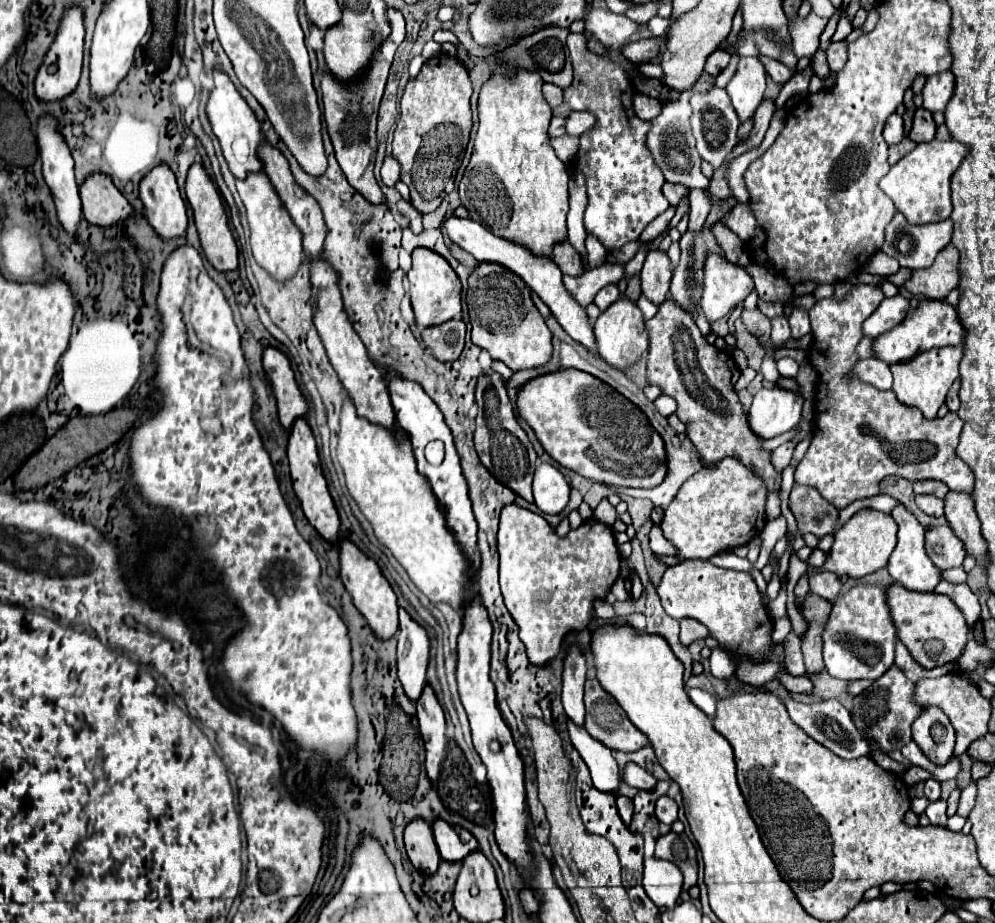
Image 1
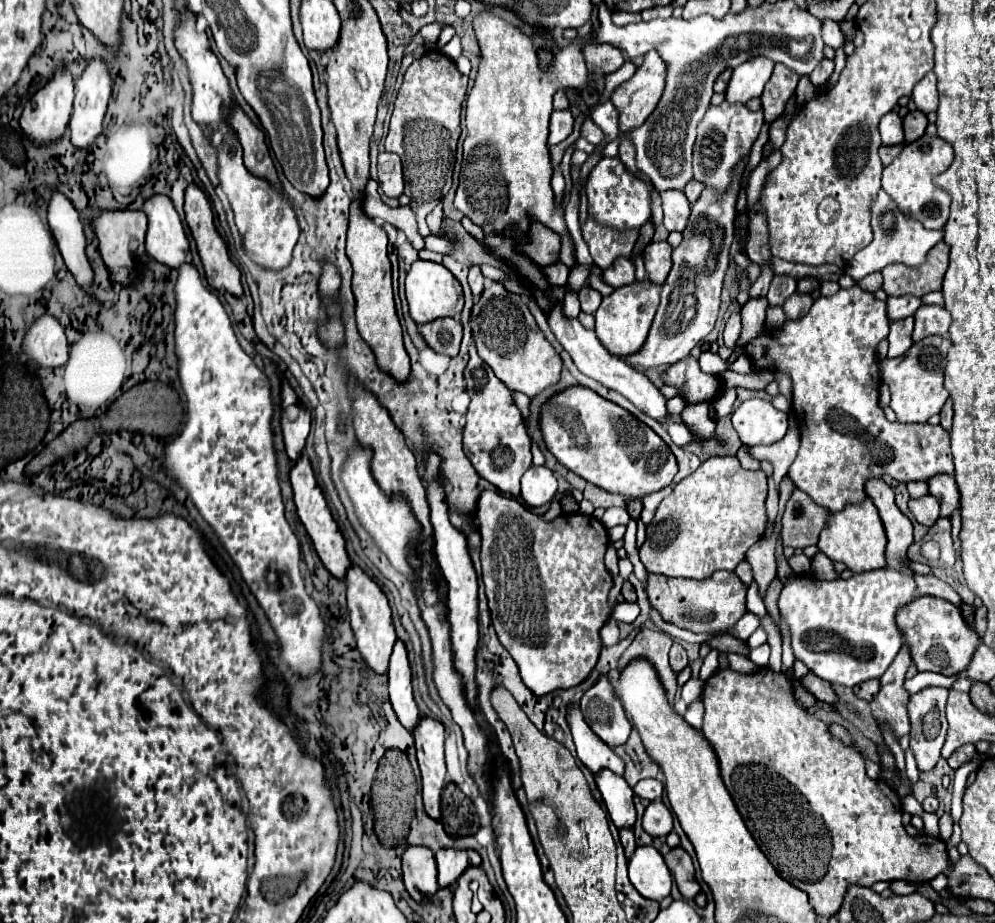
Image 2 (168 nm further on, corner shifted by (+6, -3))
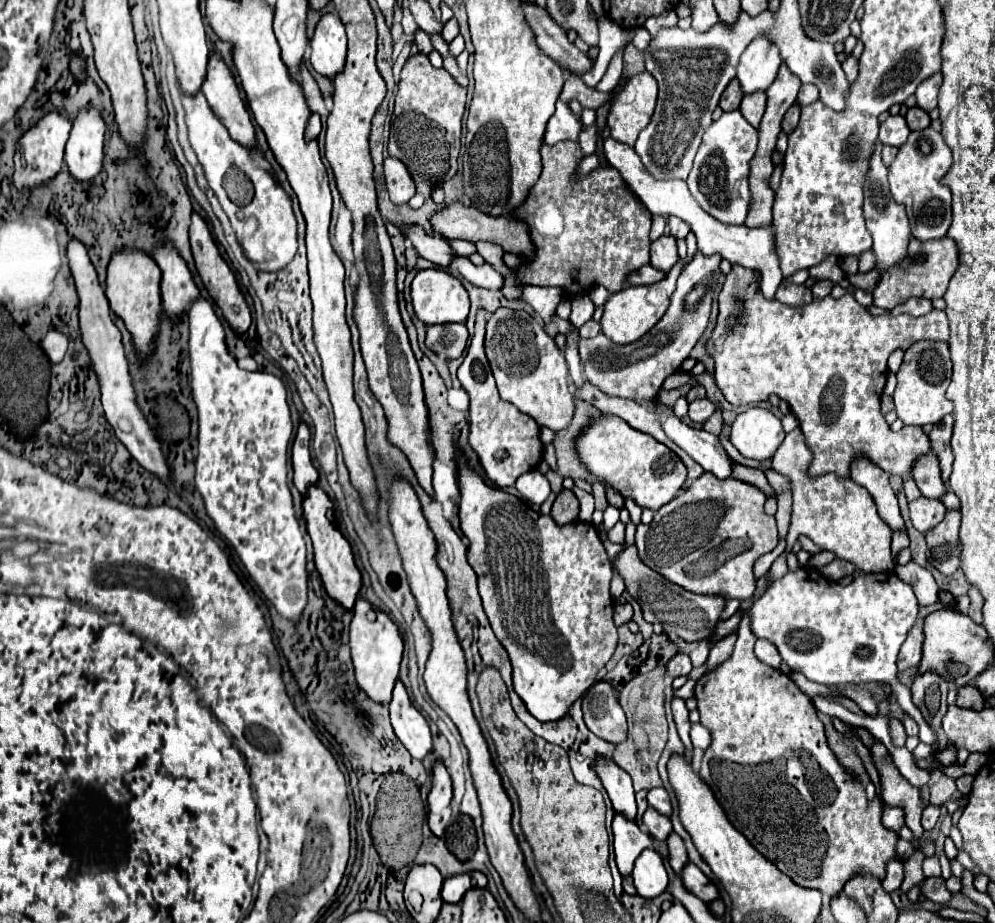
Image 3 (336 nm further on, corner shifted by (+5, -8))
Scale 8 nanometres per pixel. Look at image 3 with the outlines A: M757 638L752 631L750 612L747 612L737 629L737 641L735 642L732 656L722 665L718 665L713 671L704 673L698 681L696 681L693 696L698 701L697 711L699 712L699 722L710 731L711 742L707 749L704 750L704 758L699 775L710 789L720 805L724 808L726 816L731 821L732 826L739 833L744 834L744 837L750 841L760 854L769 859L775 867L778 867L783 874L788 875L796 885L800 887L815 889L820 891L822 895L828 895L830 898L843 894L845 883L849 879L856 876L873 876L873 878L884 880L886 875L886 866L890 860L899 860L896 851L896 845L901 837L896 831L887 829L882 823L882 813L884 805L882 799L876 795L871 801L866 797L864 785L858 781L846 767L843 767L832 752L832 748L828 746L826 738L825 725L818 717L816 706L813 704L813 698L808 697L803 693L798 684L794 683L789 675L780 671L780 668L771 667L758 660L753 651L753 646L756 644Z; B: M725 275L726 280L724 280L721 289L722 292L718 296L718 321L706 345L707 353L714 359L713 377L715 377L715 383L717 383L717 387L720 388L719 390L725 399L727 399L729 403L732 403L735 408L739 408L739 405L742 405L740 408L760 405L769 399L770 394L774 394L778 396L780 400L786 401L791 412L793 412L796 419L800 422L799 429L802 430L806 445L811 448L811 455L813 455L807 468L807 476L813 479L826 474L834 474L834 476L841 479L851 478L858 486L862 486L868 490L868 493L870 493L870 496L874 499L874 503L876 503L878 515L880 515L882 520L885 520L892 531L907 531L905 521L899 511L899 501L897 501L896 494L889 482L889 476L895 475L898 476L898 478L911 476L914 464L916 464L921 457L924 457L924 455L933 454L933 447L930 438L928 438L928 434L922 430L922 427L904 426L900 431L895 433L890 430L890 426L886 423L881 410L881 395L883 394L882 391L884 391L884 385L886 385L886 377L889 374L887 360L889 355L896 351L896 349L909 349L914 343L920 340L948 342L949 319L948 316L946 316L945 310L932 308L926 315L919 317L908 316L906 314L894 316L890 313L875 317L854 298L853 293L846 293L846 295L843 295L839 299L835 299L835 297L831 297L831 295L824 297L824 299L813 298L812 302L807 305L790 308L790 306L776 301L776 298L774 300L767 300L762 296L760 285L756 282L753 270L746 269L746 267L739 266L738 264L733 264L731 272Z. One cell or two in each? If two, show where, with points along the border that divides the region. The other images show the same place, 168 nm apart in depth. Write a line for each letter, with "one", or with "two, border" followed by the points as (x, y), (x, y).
A: one
B: two, border (888, 476), (879, 466), (867, 458), (859, 457), (850, 466), (850, 477)

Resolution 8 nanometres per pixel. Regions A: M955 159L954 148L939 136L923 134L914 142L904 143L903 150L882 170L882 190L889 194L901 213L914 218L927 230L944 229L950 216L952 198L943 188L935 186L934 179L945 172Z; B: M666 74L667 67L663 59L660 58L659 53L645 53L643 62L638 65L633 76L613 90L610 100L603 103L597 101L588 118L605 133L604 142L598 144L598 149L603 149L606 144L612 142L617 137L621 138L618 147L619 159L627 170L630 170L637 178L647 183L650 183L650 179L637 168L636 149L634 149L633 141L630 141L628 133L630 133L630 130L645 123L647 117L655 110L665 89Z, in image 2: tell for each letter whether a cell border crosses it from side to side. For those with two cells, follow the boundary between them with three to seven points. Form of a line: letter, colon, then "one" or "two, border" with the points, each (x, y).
A: one
B: two, border (610, 100), (617, 112), (618, 136)

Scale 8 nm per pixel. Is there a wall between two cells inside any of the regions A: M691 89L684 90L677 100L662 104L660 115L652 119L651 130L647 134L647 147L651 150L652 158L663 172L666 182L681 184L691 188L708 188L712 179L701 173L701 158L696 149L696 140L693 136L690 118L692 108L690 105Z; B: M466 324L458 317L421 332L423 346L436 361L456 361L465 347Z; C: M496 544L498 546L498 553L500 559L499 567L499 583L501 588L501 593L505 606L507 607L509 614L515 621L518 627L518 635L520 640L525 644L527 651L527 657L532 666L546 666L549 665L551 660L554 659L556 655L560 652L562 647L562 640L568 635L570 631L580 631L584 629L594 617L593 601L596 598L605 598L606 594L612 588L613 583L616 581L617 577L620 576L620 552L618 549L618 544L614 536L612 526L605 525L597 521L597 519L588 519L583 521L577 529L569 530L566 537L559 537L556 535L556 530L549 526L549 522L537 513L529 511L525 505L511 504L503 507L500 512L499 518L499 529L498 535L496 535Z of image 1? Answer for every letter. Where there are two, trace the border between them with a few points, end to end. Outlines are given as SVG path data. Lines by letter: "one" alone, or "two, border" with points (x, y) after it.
A: one
B: one
C: one

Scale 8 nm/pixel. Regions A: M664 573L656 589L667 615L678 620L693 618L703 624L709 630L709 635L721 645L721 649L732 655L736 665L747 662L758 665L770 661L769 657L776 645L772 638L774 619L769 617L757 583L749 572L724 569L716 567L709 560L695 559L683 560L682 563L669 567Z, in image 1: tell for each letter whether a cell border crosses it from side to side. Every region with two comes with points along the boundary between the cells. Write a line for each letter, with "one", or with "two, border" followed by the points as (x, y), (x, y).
A: one

